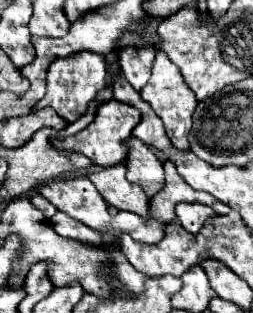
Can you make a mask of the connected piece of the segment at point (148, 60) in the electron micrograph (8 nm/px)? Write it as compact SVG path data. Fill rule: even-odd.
M126 47L118 55L124 77L134 89L142 89L150 81L152 73L152 61L154 61L154 51L152 49L134 49Z

